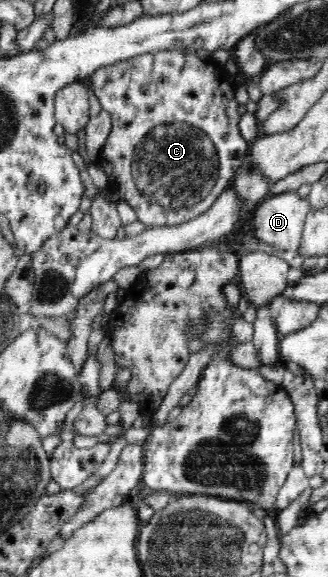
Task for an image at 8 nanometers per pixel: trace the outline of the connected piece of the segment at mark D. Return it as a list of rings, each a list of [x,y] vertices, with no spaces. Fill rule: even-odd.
[[[297,191],[261,200],[251,214],[255,238],[280,251],[297,250],[310,210],[308,199],[301,199]]]

